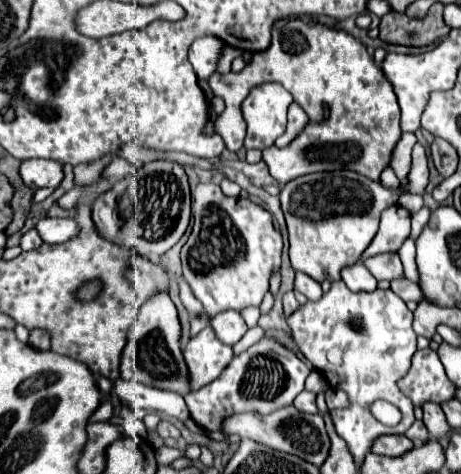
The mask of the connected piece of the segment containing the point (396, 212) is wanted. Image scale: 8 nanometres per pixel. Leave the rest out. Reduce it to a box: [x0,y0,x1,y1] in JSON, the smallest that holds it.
[361,205,411,261]

